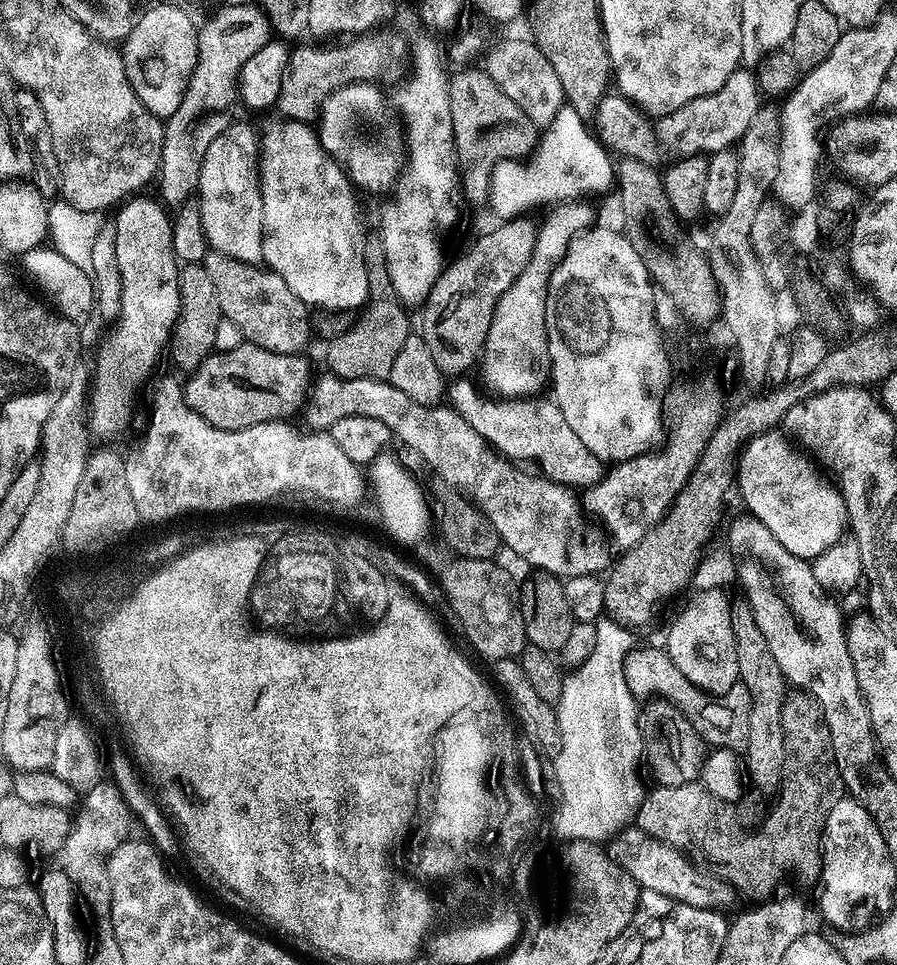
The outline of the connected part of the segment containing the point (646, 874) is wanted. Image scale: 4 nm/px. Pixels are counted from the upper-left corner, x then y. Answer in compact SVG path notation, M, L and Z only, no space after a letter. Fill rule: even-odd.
M637 826L621 829L610 840L610 855L613 860L634 878L634 882L643 890L654 890L658 894L666 894L666 898L674 898L686 906L699 908L715 908L728 910L738 899L735 888L711 871L700 872L699 863L693 862L684 852L668 845L658 838L652 837Z

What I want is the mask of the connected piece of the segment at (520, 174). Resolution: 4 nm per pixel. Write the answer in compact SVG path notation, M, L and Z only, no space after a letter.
M565 104L539 135L532 152L532 164L522 164L526 162L516 158L500 160L492 168L487 199L488 206L498 216L496 218L510 220L529 213L535 205L550 206L611 189L615 181L614 162L610 160L609 151L589 132L579 112L571 104Z

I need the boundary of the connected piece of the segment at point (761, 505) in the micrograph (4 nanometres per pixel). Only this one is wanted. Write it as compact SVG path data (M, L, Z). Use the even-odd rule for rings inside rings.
M783 431L764 432L744 445L734 484L740 487L740 496L748 507L745 509L757 516L790 554L803 560L815 560L822 550L834 546L849 527L840 489Z

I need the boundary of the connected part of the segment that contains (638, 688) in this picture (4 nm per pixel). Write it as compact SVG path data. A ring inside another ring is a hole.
M636 646L625 658L626 684L636 698L659 698L671 701L673 706L683 714L698 730L705 744L716 748L731 748L740 750L747 745L750 730L750 706L752 699L745 684L737 683L724 695L713 695L704 698L696 708L698 689L693 685L678 666L668 657L667 651L660 648L641 648Z

